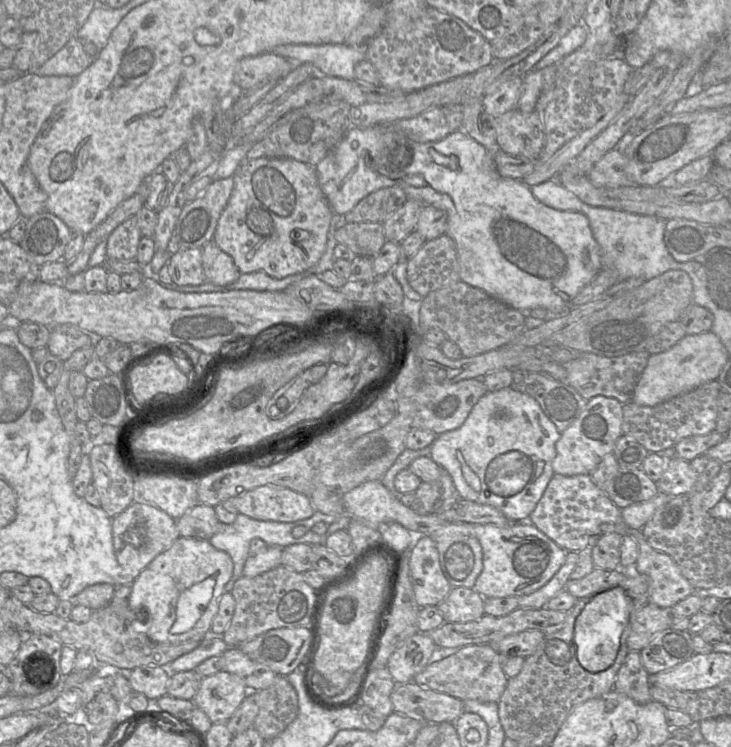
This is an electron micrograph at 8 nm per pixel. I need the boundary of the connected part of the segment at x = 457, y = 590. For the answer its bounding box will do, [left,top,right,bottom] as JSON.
[438,587,484,623]

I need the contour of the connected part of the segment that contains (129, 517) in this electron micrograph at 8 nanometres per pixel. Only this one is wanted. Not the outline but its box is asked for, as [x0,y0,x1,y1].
[112,502,180,587]

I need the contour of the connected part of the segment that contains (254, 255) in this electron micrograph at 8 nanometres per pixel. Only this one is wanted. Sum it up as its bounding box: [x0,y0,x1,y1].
[213,158,333,279]

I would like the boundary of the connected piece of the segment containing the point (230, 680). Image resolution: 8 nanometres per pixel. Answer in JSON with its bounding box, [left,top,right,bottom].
[193,671,249,724]

